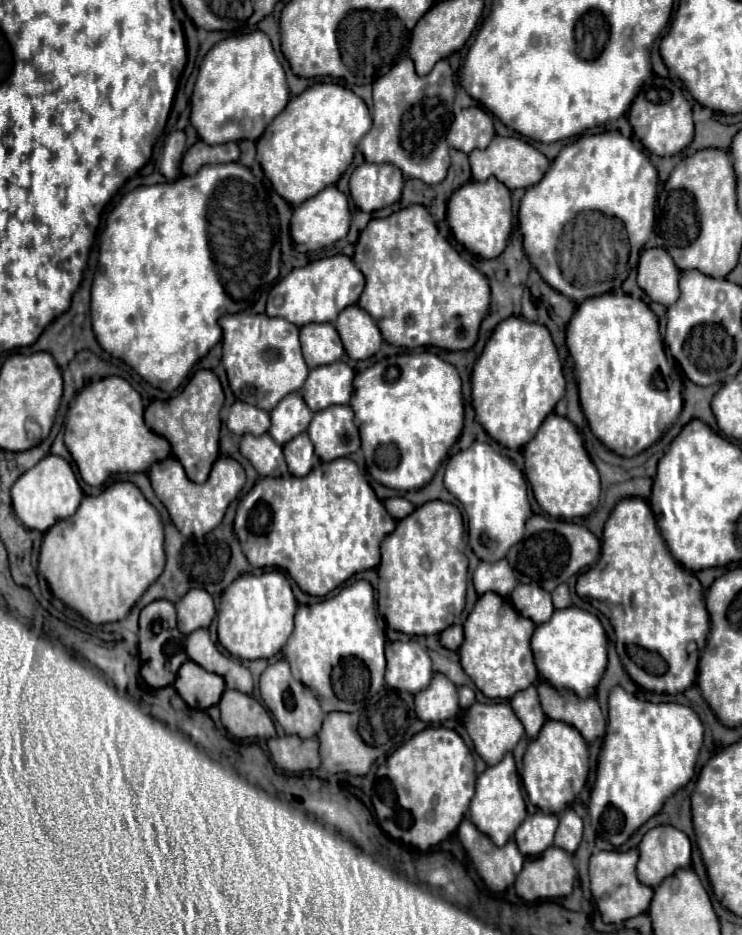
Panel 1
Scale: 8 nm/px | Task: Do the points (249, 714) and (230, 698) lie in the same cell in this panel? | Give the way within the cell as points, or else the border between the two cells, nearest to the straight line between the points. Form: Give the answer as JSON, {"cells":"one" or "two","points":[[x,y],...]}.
{"cells":"one","points":[[241,705]]}

